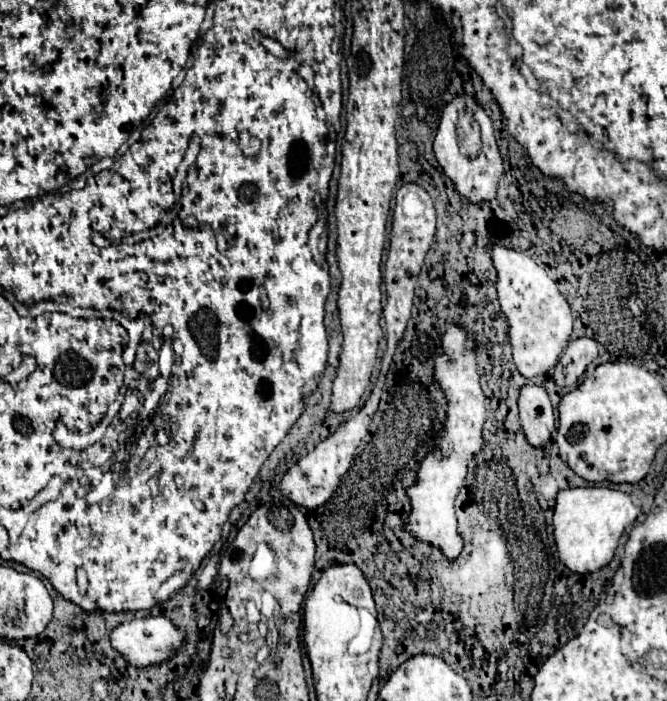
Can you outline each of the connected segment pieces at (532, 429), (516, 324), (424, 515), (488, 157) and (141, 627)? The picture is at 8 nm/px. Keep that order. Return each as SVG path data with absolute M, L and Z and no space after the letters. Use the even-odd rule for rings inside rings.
M526 384L518 396L520 422L532 446L544 446L554 432L554 412L548 392L540 384Z
M492 246L492 261L496 268L496 290L500 308L508 320L508 336L512 344L512 358L520 374L526 378L544 376L556 366L573 331L570 304L558 290L556 282L542 266L521 252L502 246Z
M448 324L446 334L442 336L442 348L444 348L444 354L436 362L436 380L440 382L440 388L444 388L446 392L448 424L442 436L438 438L438 448L422 460L418 468L416 484L408 488L412 512L410 512L410 522L406 524L406 530L414 534L418 540L440 548L448 560L454 560L462 552L462 536L456 526L454 498L466 478L468 462L474 460L474 454L482 450L486 396L482 394L482 388L480 388L476 356L472 352L472 344L468 342L466 332L462 328L454 328L454 324Z
M458 96L456 100L452 100L448 104L448 108L442 114L436 138L434 138L434 156L442 168L442 172L446 174L448 180L452 180L454 190L460 194L460 198L468 204L482 204L482 202L490 202L496 198L496 190L498 190L498 180L504 172L504 162L502 156L498 152L498 144L494 138L494 130L492 130L492 122L488 118L488 114L476 104L476 100L472 96ZM460 112L470 112L474 116L474 120L480 124L480 132L482 132L482 154L478 158L464 158L458 150L458 142L456 142L456 122Z
M148 616L148 618L134 618L126 624L120 624L110 640L112 640L112 646L134 666L152 666L152 664L160 664L164 662L166 658L170 658L174 654L174 650L180 648L182 640L184 640L184 632L174 626L168 618L164 616Z

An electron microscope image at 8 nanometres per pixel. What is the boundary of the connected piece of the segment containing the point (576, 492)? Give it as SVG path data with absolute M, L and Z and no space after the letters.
M608 486L560 490L552 518L558 558L578 574L600 570L602 566L610 564L624 530L632 526L638 516L640 508L630 500L626 492Z

